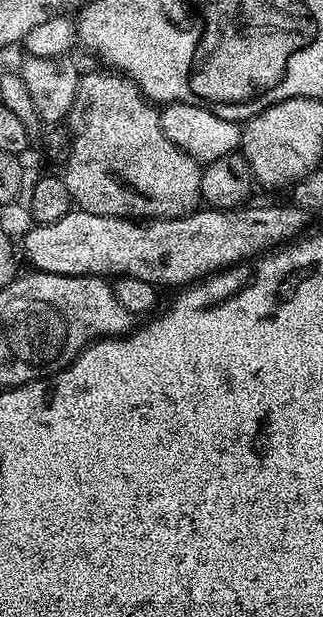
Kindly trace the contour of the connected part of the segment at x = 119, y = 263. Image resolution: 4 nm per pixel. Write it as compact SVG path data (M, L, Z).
M286 204L286 206L248 206L249 205L246 205L244 208L234 208L231 210L198 208L191 214L184 214L182 218L139 219L99 216L98 214L87 212L86 210L73 208L70 209L67 216L63 216L54 222L42 222L40 224L30 225L30 230L25 234L25 254L29 257L30 264L33 265L30 267L32 267L34 271L43 274L92 274L94 276L125 275L127 277L138 277L139 280L147 281L156 288L162 288L162 286L177 286L176 288L184 288L208 275L216 274L228 267L244 263L246 260L252 259L254 256L260 255L262 252L272 251L274 248L280 247L288 240L296 239L299 232L301 232L297 230L301 230L305 226L305 218L307 218L306 211L292 204Z

